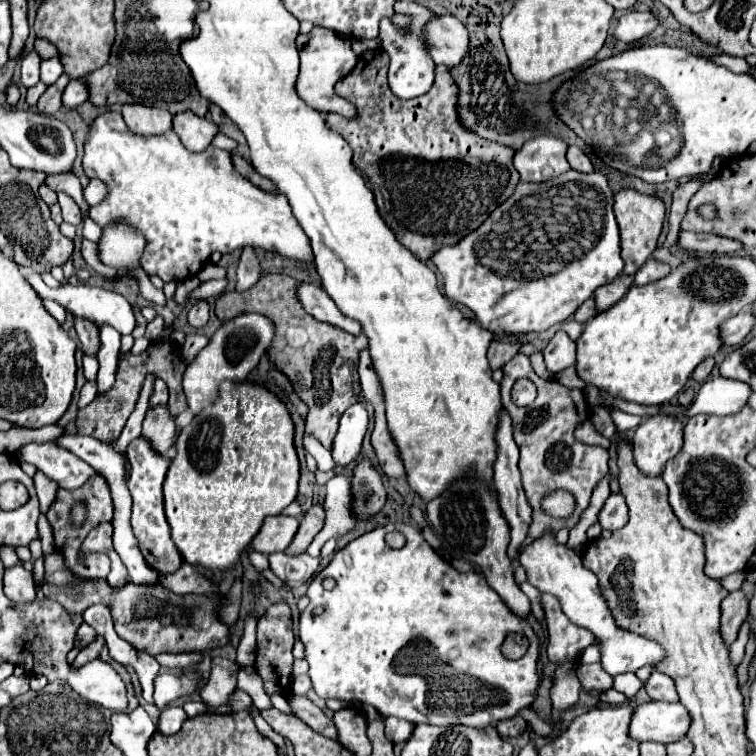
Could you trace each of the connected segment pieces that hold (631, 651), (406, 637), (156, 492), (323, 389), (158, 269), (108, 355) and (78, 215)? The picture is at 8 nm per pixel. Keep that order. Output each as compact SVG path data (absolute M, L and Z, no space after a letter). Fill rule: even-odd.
M546 533L542 539L536 539L530 547L526 547L526 551L522 551L520 555L520 563L528 573L528 581L542 593L554 595L572 623L578 623L580 627L594 633L596 645L600 647L600 663L606 669L606 673L636 673L644 665L656 667L666 659L664 649L656 641L644 639L616 625L598 587L598 577L580 563L580 557L572 549L554 543L552 533Z
M388 523L384 527L376 527L374 531L364 533L358 539L350 541L342 551L338 551L334 555L334 559L330 561L330 565L312 579L312 583L308 585L308 597L310 597L310 605L300 613L298 635L300 635L300 641L304 643L304 649L306 649L304 651L306 653L304 659L310 665L308 675L312 679L312 687L314 687L316 695L322 697L322 699L340 699L340 701L346 701L346 703L372 705L384 717L392 715L392 717L398 717L398 719L406 719L410 723L470 725L470 727L484 729L488 725L496 725L500 721L516 717L522 709L530 707L534 703L536 695L538 695L538 681L540 681L540 675L538 675L538 647L540 647L540 641L538 641L538 635L534 633L534 629L530 627L530 621L518 617L516 613L512 613L508 609L508 605L498 597L498 593L486 583L484 575L474 573L474 571L470 571L470 573L456 571L444 557L440 557L428 545L428 541L422 537L420 529L416 529L412 525L406 525L406 523ZM388 531L400 531L406 537L406 545L402 549L390 549L384 543L384 535ZM326 577L334 577L336 579L336 587L332 591L326 591L322 587L322 581ZM318 607L322 607L324 611L316 613ZM508 633L524 633L528 637L528 641L530 641L528 653L522 659L518 659L518 661L510 661L510 659L502 657L502 653L500 653L500 645L502 645L502 641L506 639Z
M136 437L130 441L126 455L130 459L132 465L132 473L128 479L128 489L132 495L132 517L130 517L130 525L134 531L134 537L138 541L138 549L144 555L146 563L158 571L158 573L170 573L176 571L182 565L182 557L178 555L178 551L174 551L174 543L170 543L170 525L166 523L164 511L162 511L162 483L168 471L170 461L160 455L148 437Z
M266 273L252 289L244 293L222 293L216 299L216 317L220 321L230 321L242 313L260 313L274 323L276 331L266 355L274 367L288 377L296 395L308 405L306 431L312 433L326 449L330 449L330 441L334 441L342 413L358 403L358 357L362 349L368 349L368 337L354 337L308 315L296 297L298 285L300 281L294 277Z
M106 111L96 117L90 127L86 145L84 145L84 171L90 179L100 179L108 187L106 199L90 209L90 217L104 229L112 221L122 221L136 231L140 231L146 239L144 253L140 257L140 267L148 275L160 277L164 283L174 281L180 283L184 279L194 277L206 263L214 251L232 253L234 249L252 245L254 249L272 251L284 255L288 259L312 261L310 259L310 243L298 221L294 219L288 199L282 193L270 195L254 187L248 179L244 179L232 165L232 155L210 145L204 153L190 153L178 139L174 131L166 135L142 139L128 131L122 115L118 111Z
M110 325L100 328L100 348L96 357L100 367L96 379L98 394L107 392L115 381L120 339L121 335Z
M58 193L58 203L62 207L62 217L66 223L72 223L72 225L82 223L82 211L68 193Z

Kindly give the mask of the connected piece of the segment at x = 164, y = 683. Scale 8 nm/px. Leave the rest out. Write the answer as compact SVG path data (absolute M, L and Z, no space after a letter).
M186 671L180 677L176 677L176 675L158 675L154 679L156 707L164 709L174 699L180 699L180 697L196 693L198 691L198 683L200 683L200 677L194 671Z

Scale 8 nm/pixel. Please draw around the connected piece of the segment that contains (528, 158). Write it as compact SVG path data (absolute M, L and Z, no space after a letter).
M538 135L522 145L514 155L514 167L522 181L546 181L570 169L566 161L568 145L552 135Z

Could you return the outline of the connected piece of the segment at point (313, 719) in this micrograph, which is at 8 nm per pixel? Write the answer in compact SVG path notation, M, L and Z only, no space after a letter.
M290 695L290 707L294 711L296 717L300 717L304 723L308 723L316 733L338 741L338 733L336 733L336 725L332 723L332 719L328 719L322 709L318 709L308 697L300 697L300 695Z

